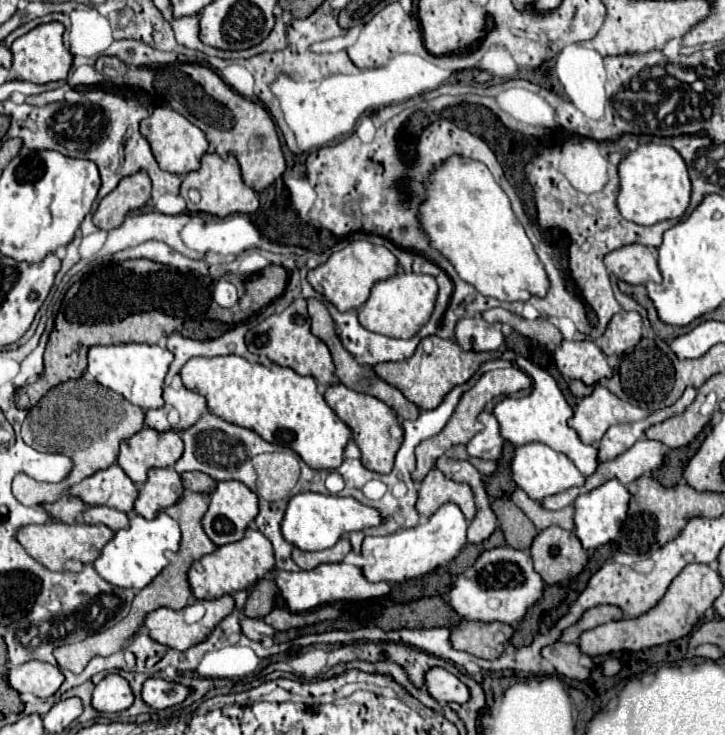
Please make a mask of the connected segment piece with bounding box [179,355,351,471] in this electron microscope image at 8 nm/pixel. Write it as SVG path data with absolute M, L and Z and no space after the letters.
M237 355L211 359L193 357L179 375L187 389L199 391L199 395L207 399L211 413L253 429L269 443L293 449L309 467L333 471L343 463L343 451L351 439L351 429L327 405L311 375L299 375L277 363L249 363Z

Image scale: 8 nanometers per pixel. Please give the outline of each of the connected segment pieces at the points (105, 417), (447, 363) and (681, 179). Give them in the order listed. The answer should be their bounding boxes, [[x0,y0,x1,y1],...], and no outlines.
[[13,379,145,507],[375,335,511,409],[617,143,691,225]]

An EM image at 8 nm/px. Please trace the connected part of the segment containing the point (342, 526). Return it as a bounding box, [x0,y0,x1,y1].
[281,492,383,551]

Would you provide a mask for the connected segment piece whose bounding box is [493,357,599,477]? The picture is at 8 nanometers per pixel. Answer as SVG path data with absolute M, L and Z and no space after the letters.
M517 357L515 363L533 379L533 391L531 391L531 395L527 395L523 399L503 399L495 405L493 415L497 417L497 421L501 425L501 435L507 441L511 441L513 445L527 445L527 443L535 443L535 441L549 445L551 449L565 453L585 477L591 477L595 473L595 467L599 467L597 449L593 445L585 445L579 439L577 431L569 427L567 421L571 419L573 409L565 401L555 379L547 371L537 367L535 363L527 361L525 357Z

